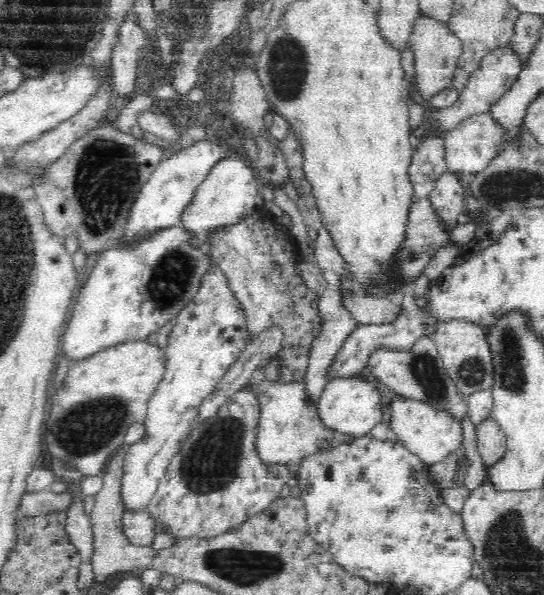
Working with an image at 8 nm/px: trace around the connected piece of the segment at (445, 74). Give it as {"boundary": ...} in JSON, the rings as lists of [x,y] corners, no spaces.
{"boundary":[[[418,17],[411,33],[410,45],[413,49],[413,67],[415,67],[413,87],[418,91],[423,101],[422,105],[427,106],[435,95],[451,85],[462,52],[461,42],[450,34],[446,23]]]}

